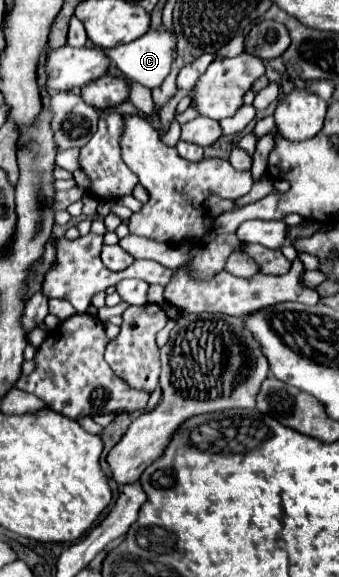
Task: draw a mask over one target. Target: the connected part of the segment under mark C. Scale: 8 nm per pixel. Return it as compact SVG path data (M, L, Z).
M162 27L160 31L146 33L132 43L106 49L104 55L108 55L108 59L126 77L154 89L162 85L164 77L170 73L174 43L176 37Z

